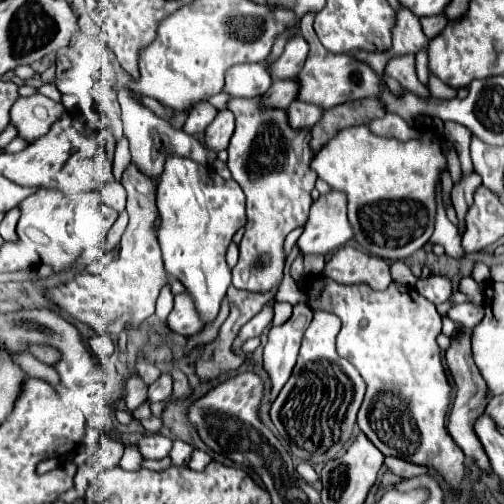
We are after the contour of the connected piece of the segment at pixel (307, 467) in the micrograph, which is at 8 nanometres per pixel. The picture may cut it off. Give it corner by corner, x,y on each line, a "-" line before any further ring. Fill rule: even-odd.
308,462
299,464
296,468
296,472
298,477
308,483
314,483
319,480
318,474
314,470
313,466

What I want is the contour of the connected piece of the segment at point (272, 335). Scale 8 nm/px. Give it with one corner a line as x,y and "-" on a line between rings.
298,303
294,305
292,317
284,325
272,327
268,331
268,343
264,347
264,371
268,373
270,379
268,389
270,403
276,399
276,395
280,393
280,389
284,387
294,369
300,339
306,327
310,325
310,319
312,319
310,307
306,303

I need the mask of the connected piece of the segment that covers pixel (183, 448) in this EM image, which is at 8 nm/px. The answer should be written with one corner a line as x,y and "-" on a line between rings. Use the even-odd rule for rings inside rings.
174,441
172,449
170,449
170,459
172,465
186,465
190,461
190,453
192,453
192,445
184,443
184,441

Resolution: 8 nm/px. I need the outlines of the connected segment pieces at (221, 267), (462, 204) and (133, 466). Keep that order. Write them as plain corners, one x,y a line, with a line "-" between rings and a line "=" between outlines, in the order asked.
170,155
158,183
158,211
162,219
158,227
158,243
162,249
164,267
168,275
176,277
184,285
186,293
190,293
204,325
210,325
218,317
224,293
230,287
230,267
226,265
226,249
234,233
246,225
244,193
234,179
226,181
222,177
214,177
210,167
202,167
200,163
194,163
186,157
=
472,171
468,175
462,173
460,181
452,185
452,203
454,203
454,209
456,209
458,219
460,219
460,233
464,231
464,215
472,203
472,195
474,195
478,185
482,185
482,177
476,171
=
132,445
132,447
126,447
126,451
124,451
118,467
124,469
124,471
138,471
140,463
142,463
142,455
138,451
138,445

